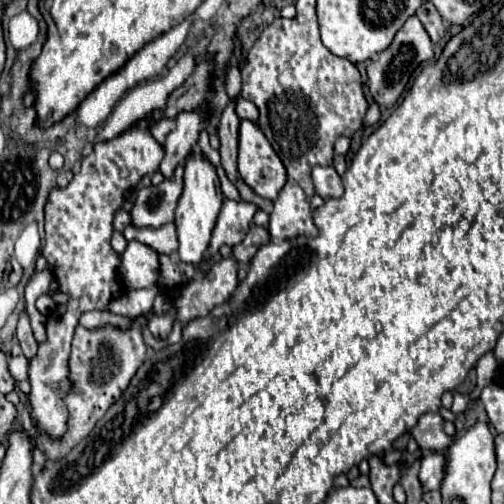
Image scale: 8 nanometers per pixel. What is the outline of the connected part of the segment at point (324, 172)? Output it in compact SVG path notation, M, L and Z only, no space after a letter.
M315 166L311 176L313 176L315 192L321 198L341 198L343 196L343 182L333 166L327 166L327 168Z

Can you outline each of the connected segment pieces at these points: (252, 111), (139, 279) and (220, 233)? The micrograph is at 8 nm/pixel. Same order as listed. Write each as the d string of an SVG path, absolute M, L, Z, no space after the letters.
M237 98L237 116L241 116L243 120L251 120L251 122L257 122L259 118L259 110L253 102L245 100L245 98Z
M129 242L127 250L121 254L123 262L119 268L123 286L133 288L151 288L159 282L159 254L141 242Z
M225 200L223 208L219 212L215 230L213 230L209 252L205 254L205 258L215 254L219 250L219 246L223 246L223 244L235 246L235 244L243 242L247 230L253 224L253 216L257 210L261 210L257 204L251 204L245 200Z

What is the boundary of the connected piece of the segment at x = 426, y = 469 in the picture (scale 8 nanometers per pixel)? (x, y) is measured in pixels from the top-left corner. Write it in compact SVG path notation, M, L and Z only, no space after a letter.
M431 452L421 460L421 468L419 468L419 482L423 492L429 490L439 490L441 486L441 468L445 468L445 456L439 452Z

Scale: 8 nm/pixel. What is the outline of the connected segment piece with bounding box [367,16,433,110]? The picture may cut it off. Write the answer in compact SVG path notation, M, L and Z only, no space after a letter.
M411 16L405 22L405 26L397 32L391 46L387 50L383 50L381 54L377 54L371 60L371 66L367 66L369 92L371 92L373 102L377 102L381 110L391 108L399 100L399 96L403 94L409 78L419 68L419 64L423 64L431 58L433 58L433 42L429 40L429 36L425 36L425 28L421 28L421 22L417 20L417 16Z

